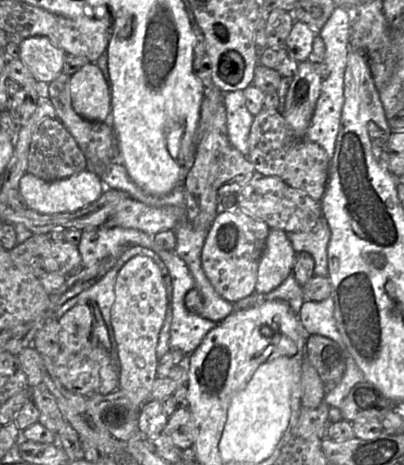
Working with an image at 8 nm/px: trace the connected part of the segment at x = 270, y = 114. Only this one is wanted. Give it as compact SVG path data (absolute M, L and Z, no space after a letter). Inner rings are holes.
M263 108L256 116L249 134L248 160L257 175L275 176L293 188L321 201L329 179L330 159L325 150L306 138L296 138L278 110Z

